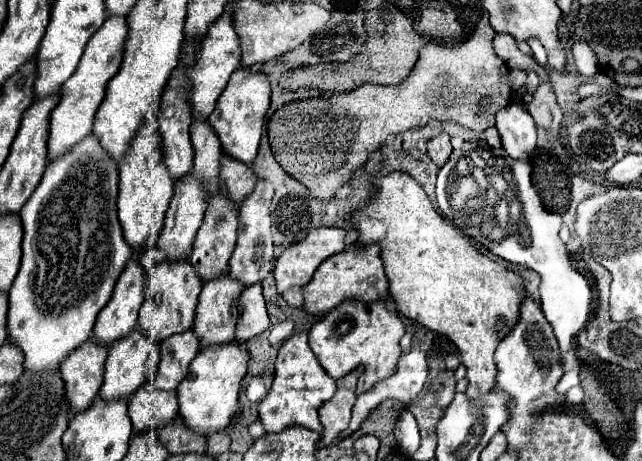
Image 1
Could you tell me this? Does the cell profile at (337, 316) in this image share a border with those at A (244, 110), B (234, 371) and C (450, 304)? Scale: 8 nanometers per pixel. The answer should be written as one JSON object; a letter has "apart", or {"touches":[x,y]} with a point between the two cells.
{"A":"apart","B":"apart","C":{"touches":[400,315]}}

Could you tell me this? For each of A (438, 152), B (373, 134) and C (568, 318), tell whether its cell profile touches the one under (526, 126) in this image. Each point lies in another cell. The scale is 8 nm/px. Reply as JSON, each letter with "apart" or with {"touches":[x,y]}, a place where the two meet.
{"A":"apart","B":{"touches":[498,110]},"C":{"touches":[516,158]}}

